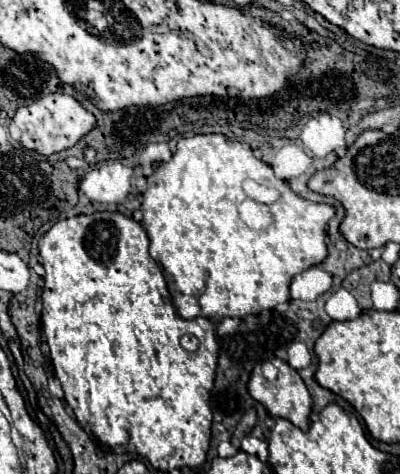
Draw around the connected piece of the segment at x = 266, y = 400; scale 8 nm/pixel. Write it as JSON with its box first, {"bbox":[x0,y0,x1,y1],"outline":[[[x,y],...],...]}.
{"bbox":[248,359,312,429],"outline":[[[272,359],[272,365],[278,369],[278,377],[274,381],[266,381],[262,377],[262,371],[260,367],[256,367],[252,371],[252,377],[248,381],[248,393],[258,401],[262,403],[268,413],[272,417],[282,417],[282,419],[288,419],[292,421],[298,429],[308,429],[308,421],[310,421],[310,409],[312,409],[312,397],[302,381],[302,377],[298,375],[296,369],[292,369],[286,361],[280,361],[280,359]]]}

